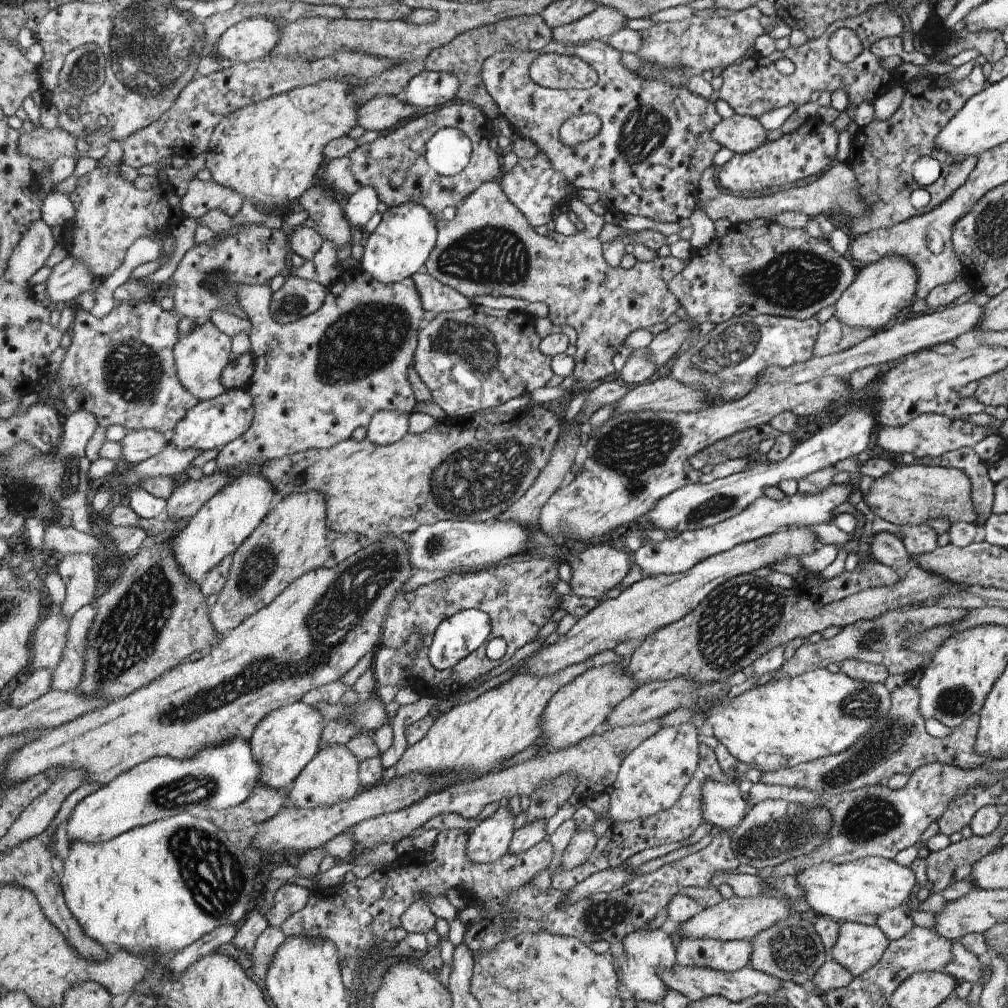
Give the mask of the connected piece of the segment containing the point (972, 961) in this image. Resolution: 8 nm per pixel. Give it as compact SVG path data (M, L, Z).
M959 940L951 943L951 960L943 972L958 981L970 984L980 983L983 987L991 978L991 968L987 962L967 952Z

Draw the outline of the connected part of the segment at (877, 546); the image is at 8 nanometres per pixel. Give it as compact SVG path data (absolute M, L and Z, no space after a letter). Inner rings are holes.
M885 531L873 534L869 552L874 561L891 568L900 575L904 573L911 562L901 539L895 537L893 533Z

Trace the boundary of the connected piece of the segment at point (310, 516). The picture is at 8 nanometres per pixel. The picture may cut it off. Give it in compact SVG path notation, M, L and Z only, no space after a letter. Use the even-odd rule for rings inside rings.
M321 491L293 493L281 499L277 506L263 519L255 532L233 555L234 561L226 585L220 592L215 605L211 607L211 618L216 629L223 635L245 623L250 616L258 613L282 595L298 578L306 572L318 568L335 568L350 556L357 554L372 542L359 533L340 533L328 527L328 498Z

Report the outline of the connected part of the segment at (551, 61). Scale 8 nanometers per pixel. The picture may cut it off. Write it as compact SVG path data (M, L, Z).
M543 53L529 64L529 78L547 89L588 89L597 82L597 73L580 58L569 54Z

